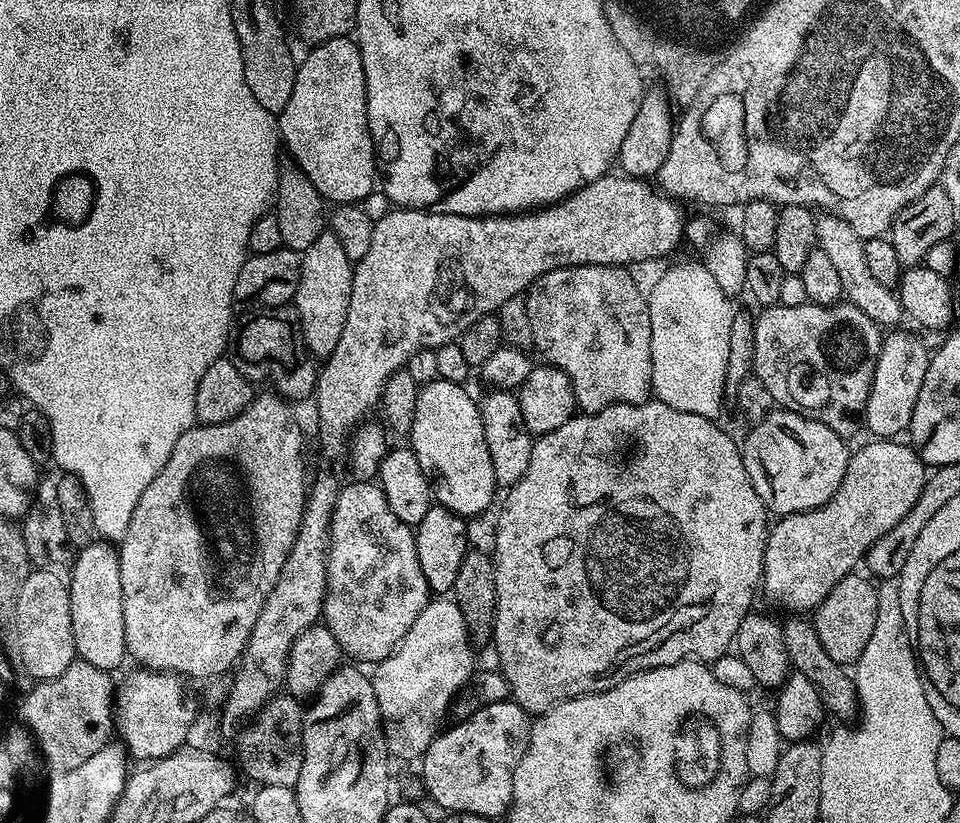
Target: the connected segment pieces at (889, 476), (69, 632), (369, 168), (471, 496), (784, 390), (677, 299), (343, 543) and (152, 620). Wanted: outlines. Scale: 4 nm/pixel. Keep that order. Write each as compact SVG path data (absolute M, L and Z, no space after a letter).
M896 438L869 441L849 455L845 477L829 501L816 509L779 517L768 529L762 592L778 607L789 608L789 613L815 610L842 578L857 571L856 563L867 557L870 546L910 514L910 506L922 494L926 479L923 455L911 443L899 444Z
M33 569L22 586L14 621L14 640L23 671L39 682L58 678L77 659L74 630L70 622L70 594L67 581L57 572Z
M348 36L330 38L315 45L305 60L299 61L294 78L294 94L286 102L286 110L278 114L278 127L283 147L296 159L307 183L324 197L329 205L360 204L378 184L376 145L368 129L366 114L366 74L362 70L362 54L355 39Z
M431 380L423 385L418 394L418 407L414 410L414 426L410 433L410 447L418 458L422 470L440 479L440 484L448 492L437 491L435 503L442 504L459 516L471 518L493 507L492 495L498 492L494 478L494 462L490 462L490 450L486 450L486 438L482 430L479 403L466 390L463 383Z
M847 302L834 304L807 303L802 306L768 306L761 316L755 317L754 326L754 366L752 371L762 386L770 390L773 401L781 409L799 412L806 419L817 420L838 435L848 438L858 428L858 417L863 413L870 386L874 378L874 366L880 353L882 328L858 306Z
M703 262L696 264L676 264L668 268L652 284L652 289L647 289L648 309L650 310L650 358L652 359L652 390L655 399L666 402L666 406L674 406L674 410L682 410L686 414L698 414L708 420L716 420L719 417L720 407L726 403L724 395L724 383L726 382L726 357L730 355L730 322L734 315L733 301L718 286L714 274Z
M360 478L355 482L357 484L345 483L338 494L338 502L334 502L328 535L328 593L324 596L322 623L328 627L330 634L334 634L341 653L347 659L348 656L352 659L349 661L375 666L399 646L402 638L406 638L410 626L414 626L414 618L418 618L418 614L422 614L428 605L430 589L426 574L422 574L422 566L418 562L413 525L402 522L402 518L390 510L390 502L386 502L386 494L380 489L379 483L368 478Z
M264 390L253 395L240 415L233 420L217 424L197 423L182 438L178 438L166 466L142 490L142 498L138 498L138 506L134 506L134 518L130 518L130 526L123 540L119 541L120 569L122 570L122 622L126 622L127 655L137 661L137 665L151 668L153 672L175 672L186 678L193 676L196 680L208 680L211 676L220 676L223 672L231 673L244 654L244 647L250 638L250 630L254 630L254 622L258 622L258 614L262 614L262 606L274 590L274 582L278 582L278 574L290 554L296 541L296 535L302 522L304 502L306 499L306 476L304 480L304 432L291 412L289 401L272 390Z

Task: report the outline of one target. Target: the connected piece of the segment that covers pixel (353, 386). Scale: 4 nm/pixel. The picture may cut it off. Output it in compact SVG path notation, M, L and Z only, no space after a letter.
M609 174L599 176L589 184L581 184L576 192L571 192L564 200L557 200L555 204L546 204L542 208L505 214L503 216L463 216L462 214L446 214L445 212L429 212L422 208L398 208L393 207L383 217L374 223L374 234L370 234L370 250L360 260L355 261L352 270L352 289L350 290L350 310L346 310L346 326L342 326L342 338L338 338L338 346L334 346L334 354L330 354L323 361L316 377L316 420L320 423L320 448L328 460L336 460L340 455L345 455L349 447L352 433L360 427L361 423L369 419L373 411L377 411L380 395L384 387L394 373L401 371L407 365L408 359L418 350L423 348L437 349L446 343L459 341L461 334L478 318L499 313L500 308L510 299L527 293L528 288L542 274L559 268L570 266L586 266L587 264L611 264L613 266L633 266L632 264L644 264L647 260L660 260L668 256L684 240L684 226L686 215L679 203L671 196L664 195L657 190L648 180L640 180L636 176L623 174Z

